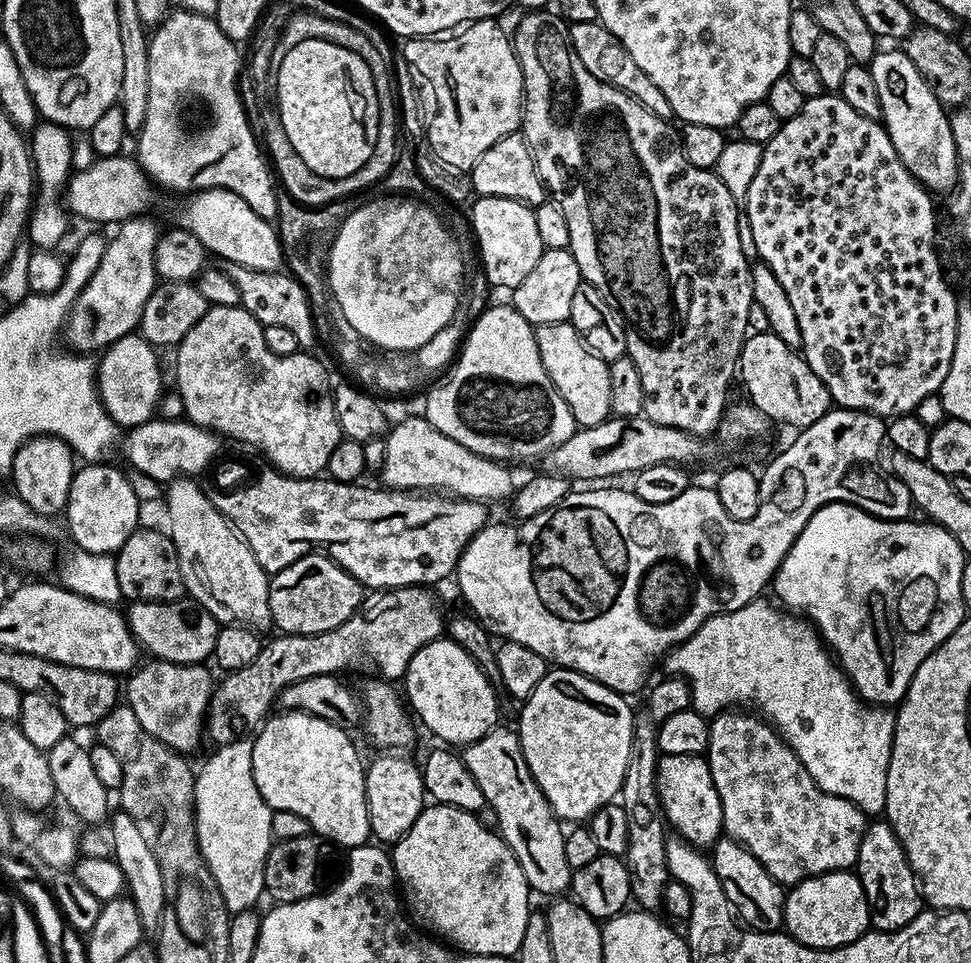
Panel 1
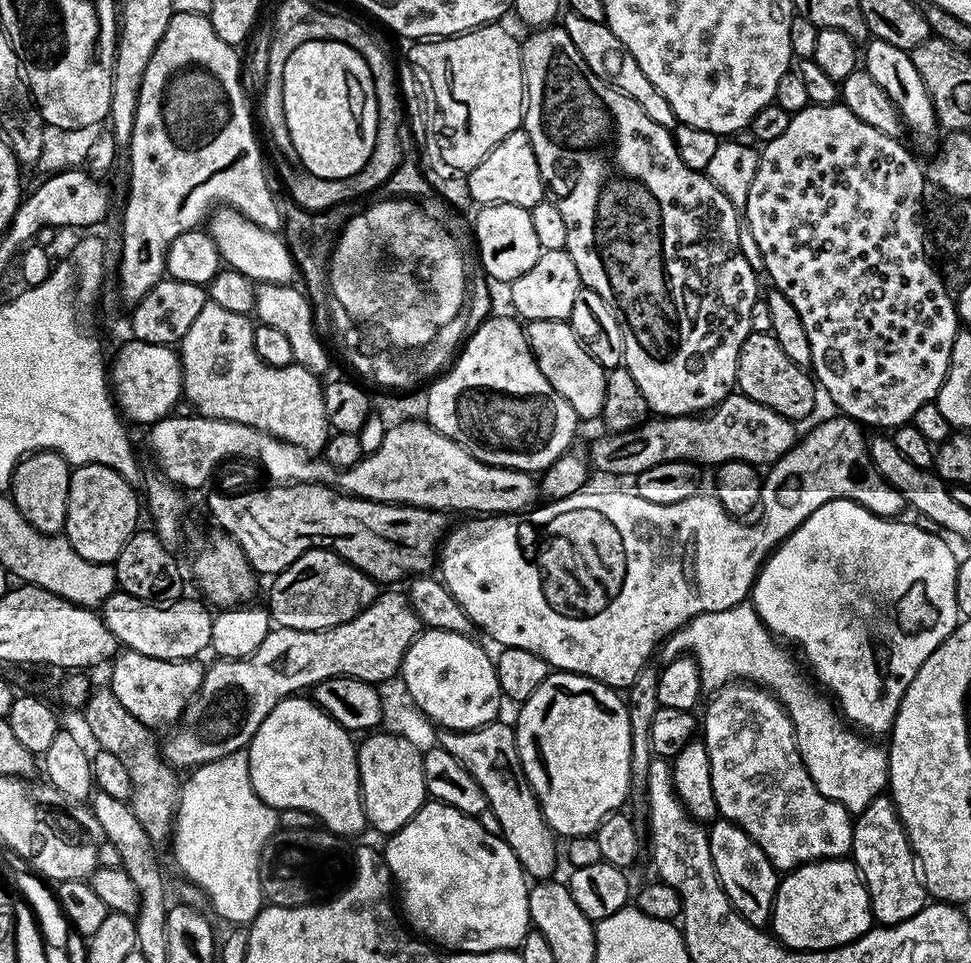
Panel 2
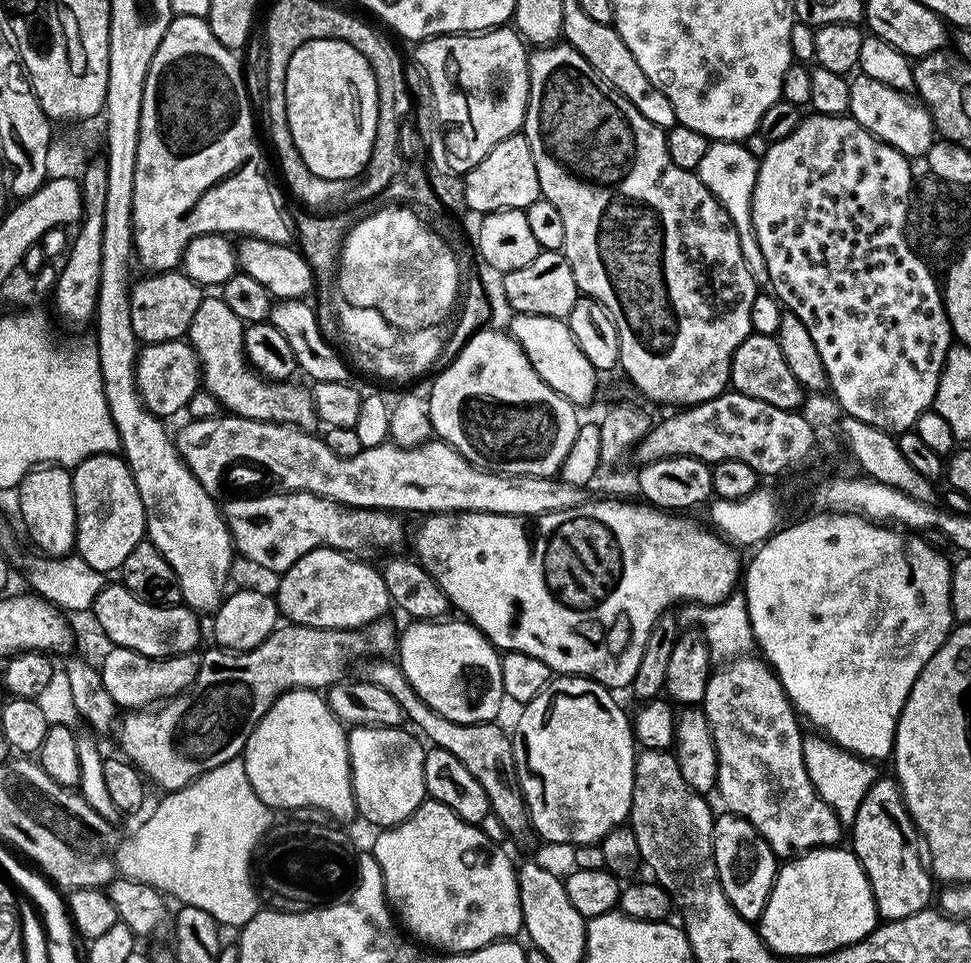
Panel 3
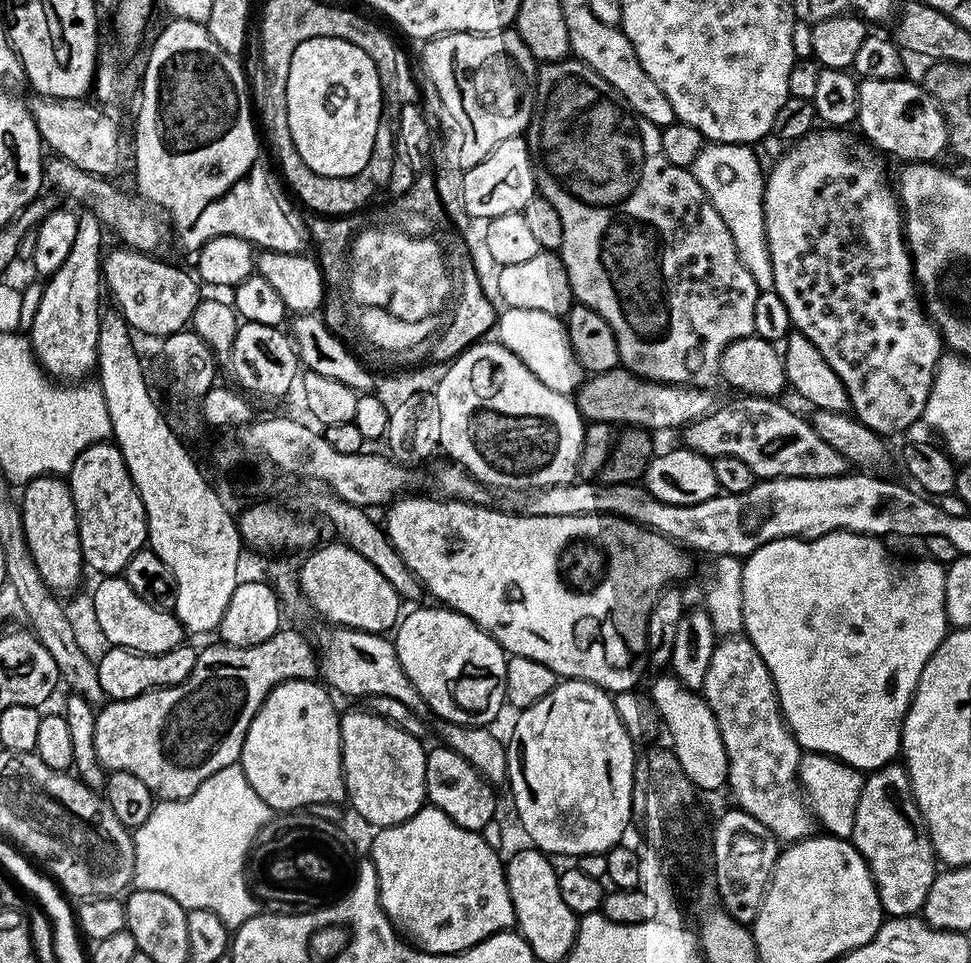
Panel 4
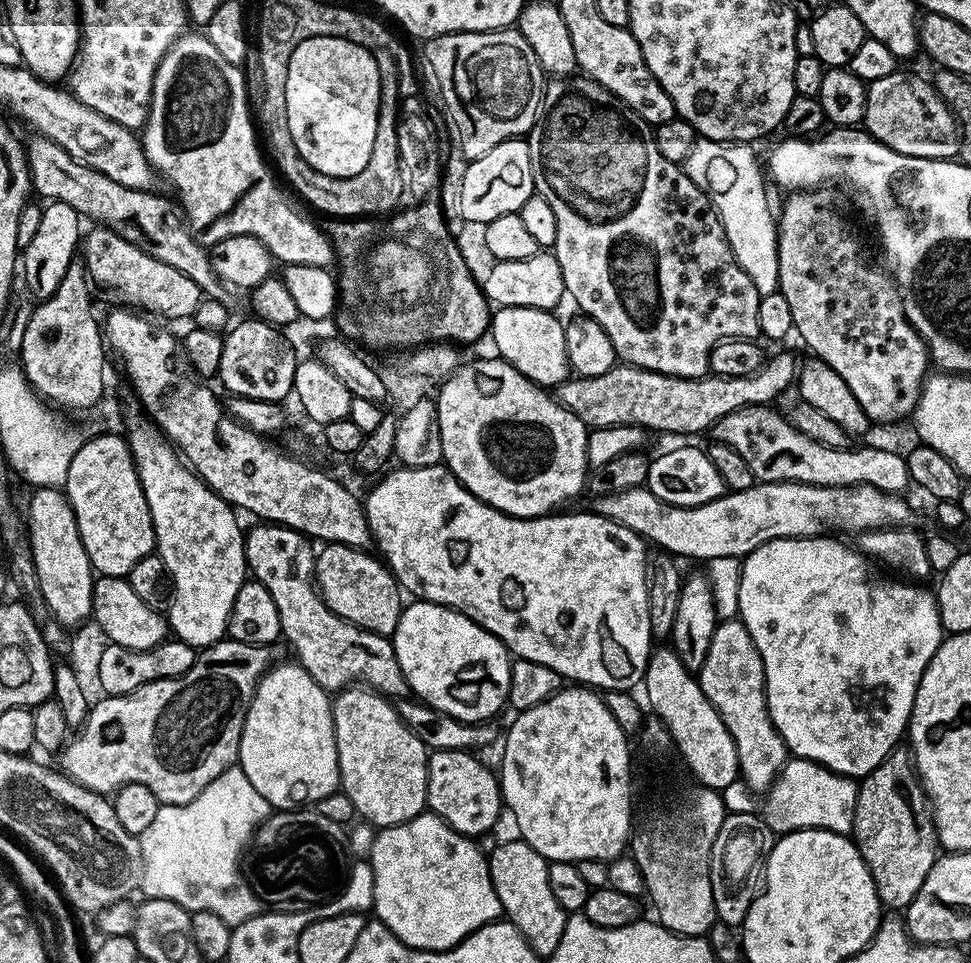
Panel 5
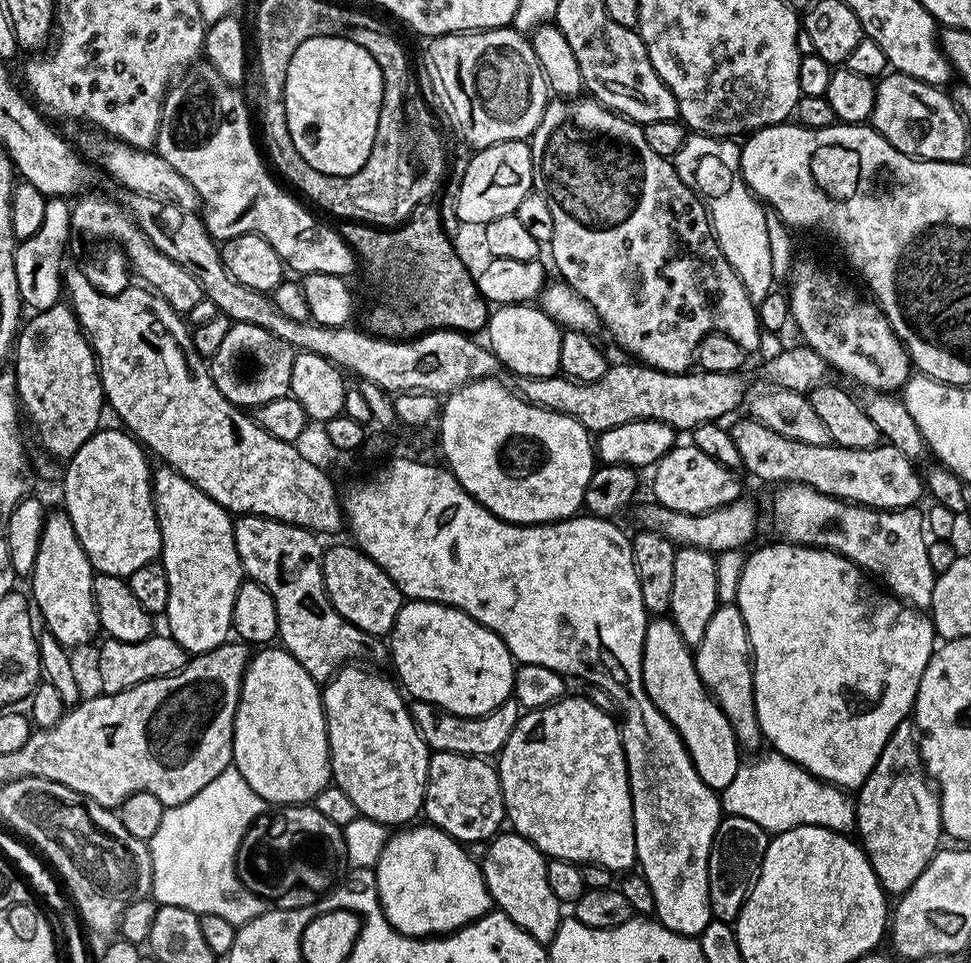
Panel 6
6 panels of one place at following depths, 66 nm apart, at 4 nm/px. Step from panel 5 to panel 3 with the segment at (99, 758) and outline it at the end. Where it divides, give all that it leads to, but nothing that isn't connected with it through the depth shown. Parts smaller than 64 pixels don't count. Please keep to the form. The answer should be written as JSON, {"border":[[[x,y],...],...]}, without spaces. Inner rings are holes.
{"border":[[[388,618],[373,620],[363,630],[341,630],[338,628],[311,628],[310,626],[302,626],[291,622],[285,623],[283,626],[278,626],[266,638],[266,642],[262,642],[258,647],[250,649],[248,652],[229,652],[219,646],[212,646],[208,653],[203,653],[200,656],[200,665],[198,666],[198,674],[194,678],[194,682],[186,689],[185,692],[180,692],[177,696],[170,696],[167,700],[157,703],[155,706],[149,706],[139,710],[132,710],[127,713],[128,716],[119,725],[120,728],[120,744],[124,747],[123,755],[131,760],[141,773],[149,781],[152,780],[158,787],[164,788],[165,793],[176,792],[179,788],[185,788],[190,782],[199,780],[202,774],[206,774],[210,770],[214,770],[214,766],[222,766],[222,762],[230,762],[237,759],[243,753],[248,736],[258,726],[258,722],[266,714],[266,710],[270,710],[270,706],[274,706],[274,702],[283,694],[283,692],[292,692],[296,688],[311,688],[313,690],[327,690],[331,684],[339,684],[342,677],[345,675],[344,667],[351,660],[356,660],[364,651],[368,652],[384,652],[380,654],[392,654],[398,648],[398,628],[388,621]]]}

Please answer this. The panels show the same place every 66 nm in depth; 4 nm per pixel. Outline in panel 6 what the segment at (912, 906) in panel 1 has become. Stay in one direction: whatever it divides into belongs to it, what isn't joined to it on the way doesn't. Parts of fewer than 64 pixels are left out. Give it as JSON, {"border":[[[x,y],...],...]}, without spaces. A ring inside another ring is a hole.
{"border":[[[911,723],[898,725],[894,734],[890,734],[878,762],[855,798],[855,831],[860,832],[858,840],[864,855],[885,893],[899,898],[918,882],[918,874],[926,870],[941,847],[942,837],[940,798],[926,779],[918,733]]]}

